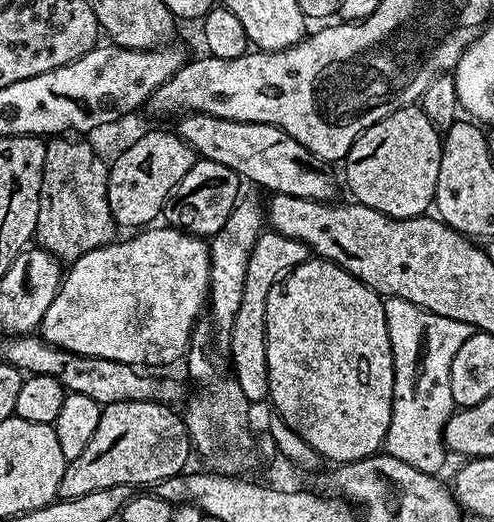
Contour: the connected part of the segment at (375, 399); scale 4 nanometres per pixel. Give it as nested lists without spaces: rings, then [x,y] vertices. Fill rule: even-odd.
[[[311,256],[300,266],[290,270],[280,282],[273,284],[267,301],[267,367],[269,368],[269,402],[275,405],[274,413],[279,414],[285,424],[293,432],[297,432],[297,436],[304,438],[315,451],[322,454],[324,459],[335,464],[356,462],[362,458],[370,458],[372,454],[380,453],[384,449],[393,408],[395,365],[389,344],[389,328],[385,324],[383,298],[376,290],[369,289],[364,282],[345,272],[345,268],[326,262],[324,258]]]

